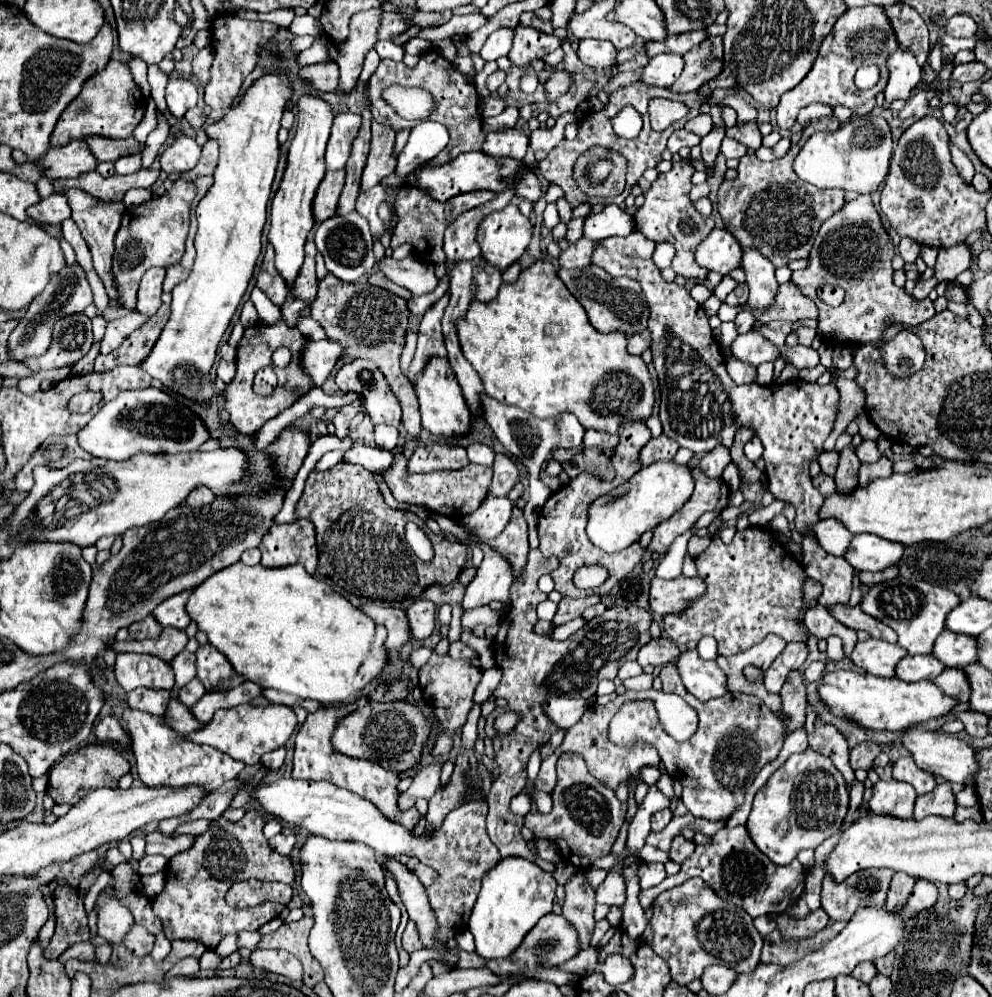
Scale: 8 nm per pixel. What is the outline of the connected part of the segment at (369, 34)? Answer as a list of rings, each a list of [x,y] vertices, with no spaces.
[[[369,9],[355,13],[351,17],[351,35],[345,43],[335,45],[329,43],[329,51],[333,53],[333,61],[339,65],[339,95],[349,95],[357,83],[357,77],[363,69],[365,55],[377,43],[377,29],[381,21],[383,9]]]

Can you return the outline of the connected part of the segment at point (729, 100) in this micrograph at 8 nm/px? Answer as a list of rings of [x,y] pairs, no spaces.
[[[727,95],[723,99],[723,105],[729,105],[737,111],[737,121],[755,121],[757,119],[757,109],[753,105],[749,105],[745,99],[741,99],[739,95]]]

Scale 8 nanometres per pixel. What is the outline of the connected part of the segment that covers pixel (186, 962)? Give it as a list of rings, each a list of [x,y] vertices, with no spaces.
[[[187,957],[187,959],[181,959],[167,973],[167,979],[171,979],[171,977],[195,977],[197,973],[199,973],[199,959],[197,957]]]

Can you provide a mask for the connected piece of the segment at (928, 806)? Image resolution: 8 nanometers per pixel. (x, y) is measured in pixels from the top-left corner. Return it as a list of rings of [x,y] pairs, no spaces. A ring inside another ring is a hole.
[[[939,783],[931,793],[925,793],[917,797],[913,819],[923,819],[927,815],[939,815],[939,817],[953,817],[955,813],[955,795],[951,791],[951,783]]]

